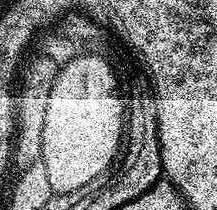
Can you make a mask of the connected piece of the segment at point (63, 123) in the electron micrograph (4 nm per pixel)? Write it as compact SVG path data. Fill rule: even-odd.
M102 54L71 55L59 67L52 82L44 119L41 160L56 194L89 189L94 172L111 171L111 160L124 143L124 115L120 104L114 101L114 87L120 80L105 59Z

